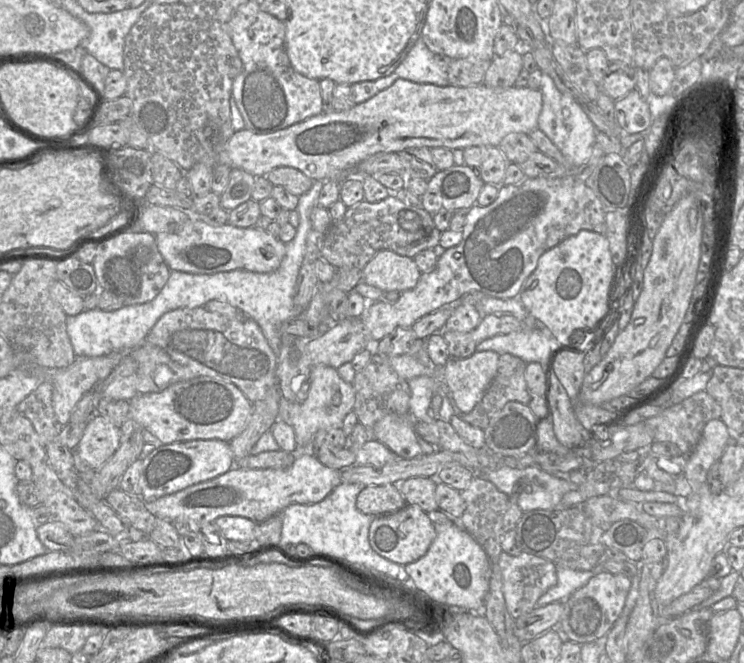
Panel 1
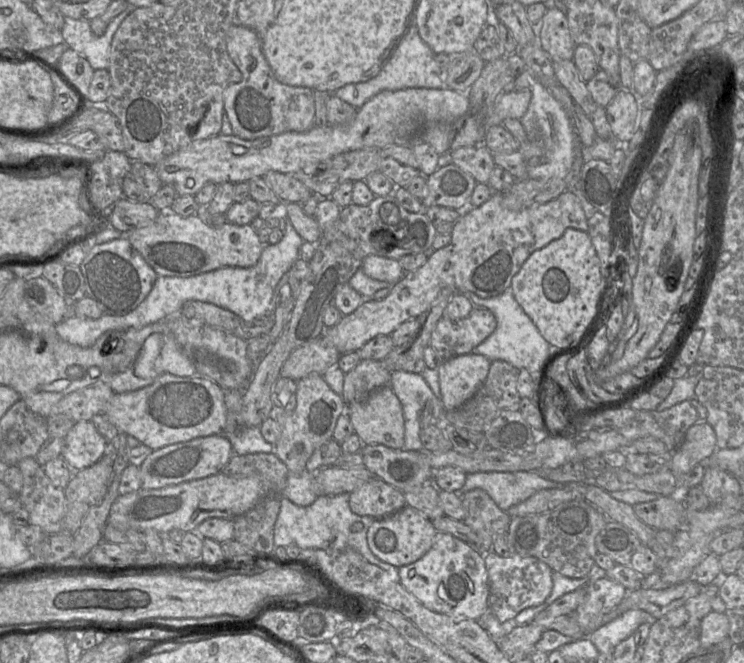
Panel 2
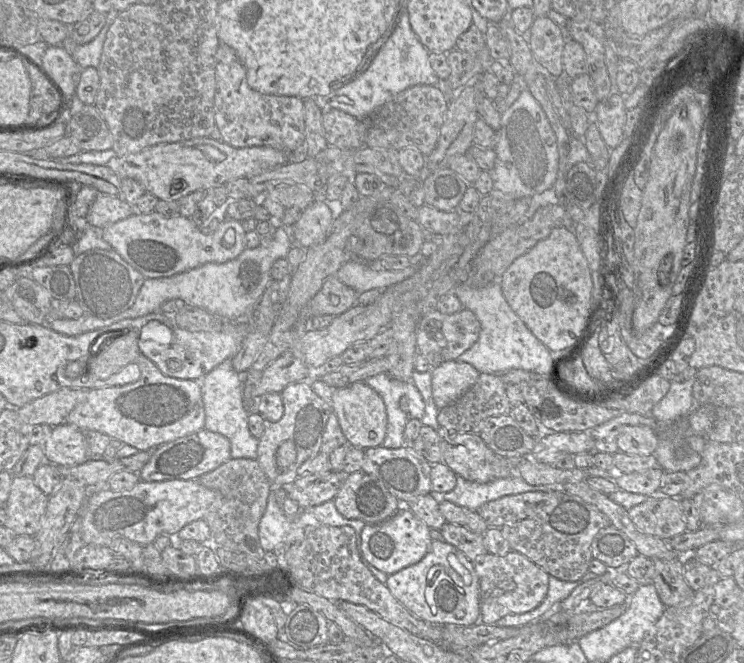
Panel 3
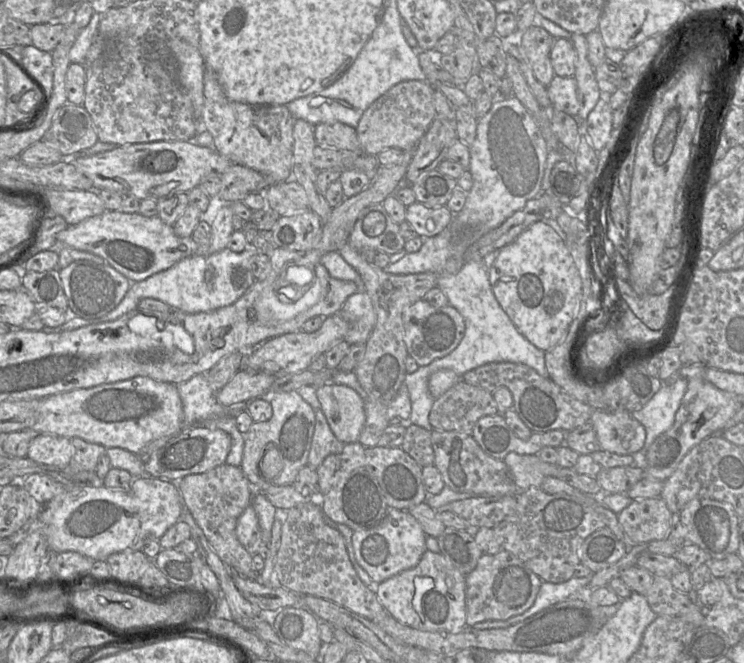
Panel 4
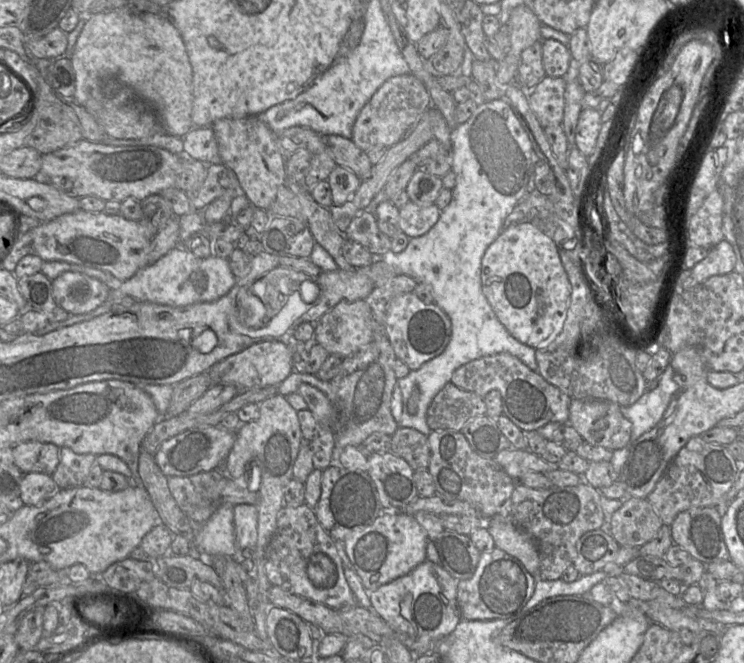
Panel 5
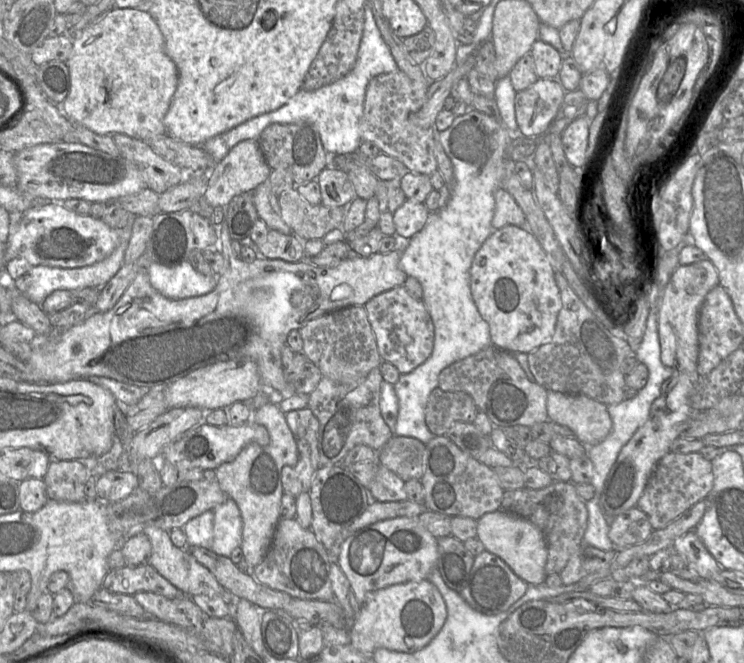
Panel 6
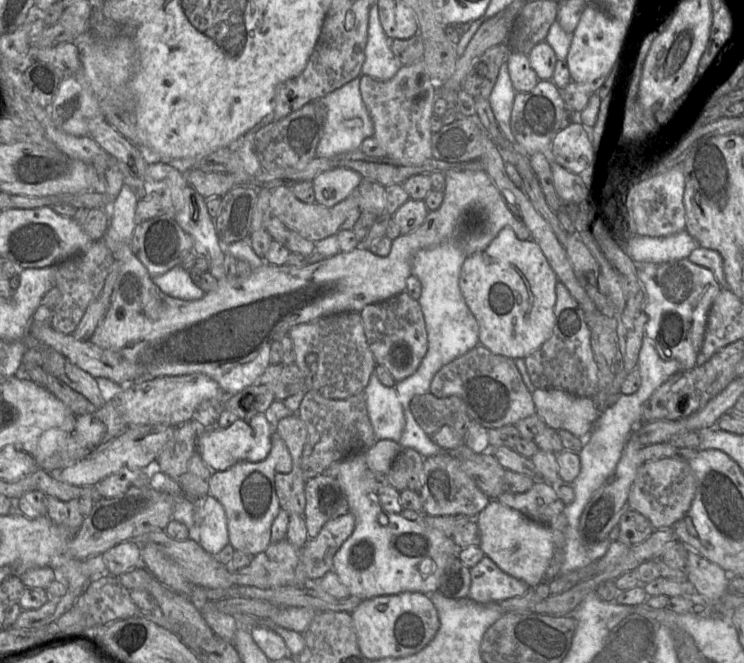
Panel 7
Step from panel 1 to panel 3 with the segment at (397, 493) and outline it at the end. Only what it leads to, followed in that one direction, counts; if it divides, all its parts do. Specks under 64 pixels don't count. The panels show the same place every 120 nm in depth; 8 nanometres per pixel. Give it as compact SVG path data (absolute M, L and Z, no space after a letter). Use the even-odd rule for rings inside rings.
M363 471L349 474L333 501L339 513L345 518L362 520L366 524L381 523L400 508L400 500L376 477Z

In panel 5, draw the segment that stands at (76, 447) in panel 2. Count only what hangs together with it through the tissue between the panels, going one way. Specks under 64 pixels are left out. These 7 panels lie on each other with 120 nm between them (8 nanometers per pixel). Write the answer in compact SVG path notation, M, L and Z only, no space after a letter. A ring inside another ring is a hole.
M40 441L22 442L13 447L13 457L22 474L42 473L52 476L60 460L60 448Z

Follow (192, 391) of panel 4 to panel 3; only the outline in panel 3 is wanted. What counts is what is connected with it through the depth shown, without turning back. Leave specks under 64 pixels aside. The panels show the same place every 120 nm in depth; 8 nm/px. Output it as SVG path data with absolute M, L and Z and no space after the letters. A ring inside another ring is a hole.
M226 359L199 380L205 410L204 429L224 435L231 444L231 457L256 459L259 440L248 428L249 410L243 397L243 376Z

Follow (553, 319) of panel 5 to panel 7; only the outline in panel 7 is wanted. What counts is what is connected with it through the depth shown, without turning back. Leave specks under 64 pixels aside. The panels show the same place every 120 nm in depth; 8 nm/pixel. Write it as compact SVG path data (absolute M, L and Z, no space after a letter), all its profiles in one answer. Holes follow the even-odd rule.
M504 227L483 250L467 255L459 276L462 296L479 325L479 344L511 359L526 358L552 334L555 322L557 276L539 245L532 239L520 240L510 227Z

